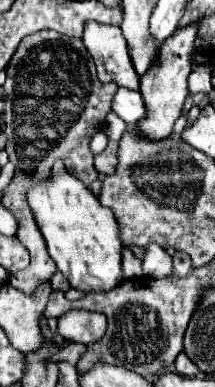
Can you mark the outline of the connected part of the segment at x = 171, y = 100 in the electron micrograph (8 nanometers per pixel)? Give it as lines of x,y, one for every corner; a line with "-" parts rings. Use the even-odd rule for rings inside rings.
198,23
180,27
180,29
176,29
176,33
172,37
162,41
154,65
140,79
140,93
142,93
144,103
146,103
146,117
138,123
138,129
144,137
148,137
152,141
160,141
164,137
170,137
172,127
174,127
176,119
180,117
182,105
190,93
186,79
192,71
192,55
196,51
194,49
196,25

